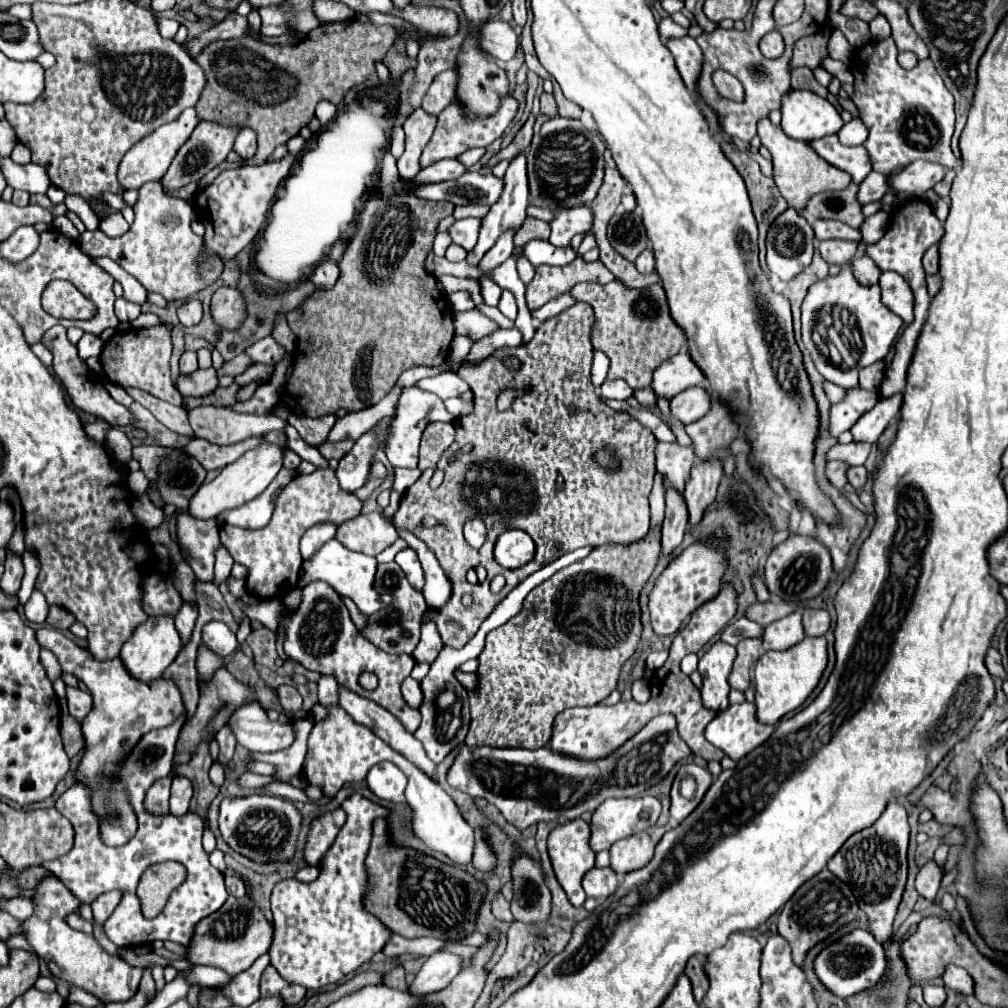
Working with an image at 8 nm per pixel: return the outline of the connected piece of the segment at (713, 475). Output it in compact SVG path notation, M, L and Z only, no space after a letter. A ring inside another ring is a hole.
M696 463L690 473L690 481L684 489L684 501L688 509L688 525L700 523L706 507L716 497L716 487L722 479L722 469L718 463Z

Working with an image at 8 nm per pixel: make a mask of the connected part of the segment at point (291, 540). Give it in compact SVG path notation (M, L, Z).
M326 467L310 475L296 475L278 495L272 521L264 529L250 531L250 529L240 529L234 525L222 525L220 543L230 551L236 563L248 569L246 589L252 595L260 599L284 597L286 593L296 589L300 581L302 557L300 557L298 543L302 535L310 527L324 523L324 521L342 525L344 521L358 517L360 509L362 509L362 501L354 493L340 489L334 471Z

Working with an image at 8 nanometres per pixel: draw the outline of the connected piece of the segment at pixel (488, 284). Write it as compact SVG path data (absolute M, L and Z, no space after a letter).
M482 279L480 283L482 283L482 297L484 297L486 305L498 307L498 301L502 297L502 289L496 283L492 283L490 279Z

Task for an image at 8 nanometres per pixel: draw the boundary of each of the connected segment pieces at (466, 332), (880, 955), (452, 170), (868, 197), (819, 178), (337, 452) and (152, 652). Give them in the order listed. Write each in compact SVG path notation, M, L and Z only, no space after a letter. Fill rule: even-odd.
M476 308L464 312L455 312L455 316L469 316L455 317L453 326L456 335L470 337L472 341L480 341L482 337L492 335L498 329L498 323L483 315ZM470 311L473 311L473 314L470 314Z
M854 929L852 933L848 933L846 937L842 937L840 941L828 945L814 963L816 975L820 977L820 981L838 997L852 997L860 991L872 989L876 983L880 983L880 979L886 973L886 955L884 955L884 947L874 939L872 933L862 931L862 929Z
M442 159L430 167L424 167L414 179L422 179L422 183L438 183L448 179L458 179L468 169L458 159Z
M872 171L858 189L858 199L862 203L870 203L870 201L880 201L886 193L890 191L890 181L886 179L886 175Z
M760 119L758 121L758 137L762 145L772 153L772 163L774 163L774 181L782 193L782 197L788 201L788 207L794 207L798 215L804 213L806 203L810 201L812 195L822 193L822 191L834 191L850 185L850 175L840 171L838 167L832 167L828 161L824 161L816 151L812 149L810 143L802 141L792 141L786 137L782 127L772 125L770 119Z
M340 441L340 443L322 443L320 447L318 447L318 451L320 451L320 455L324 457L324 459L342 459L350 449L352 449L352 441Z
M148 619L140 627L136 627L134 635L122 645L120 659L126 671L138 681L154 681L160 679L166 667L176 659L180 653L182 643L178 639L178 631L174 627L174 619Z

